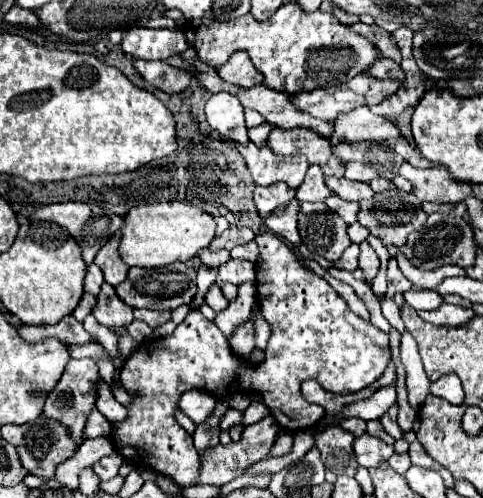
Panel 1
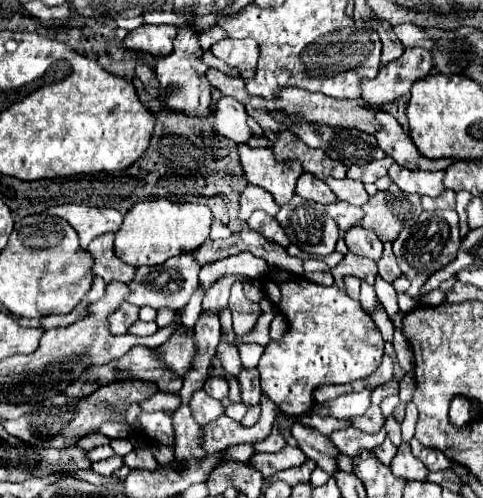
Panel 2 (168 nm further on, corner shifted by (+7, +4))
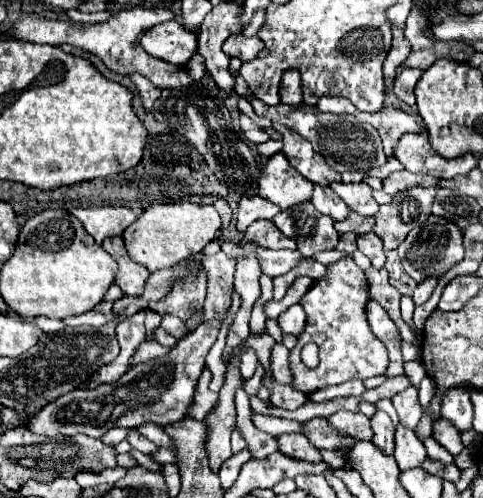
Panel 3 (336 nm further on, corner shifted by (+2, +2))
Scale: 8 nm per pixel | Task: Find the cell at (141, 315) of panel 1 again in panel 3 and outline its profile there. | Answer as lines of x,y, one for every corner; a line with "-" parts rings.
146,310
146,336
148,336
148,338
152,338
154,330
160,326
160,320
162,320
160,314
156,314
156,312
152,312
152,310

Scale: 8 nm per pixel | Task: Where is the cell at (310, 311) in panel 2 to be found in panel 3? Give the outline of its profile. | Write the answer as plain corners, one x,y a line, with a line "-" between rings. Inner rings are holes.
342,258
326,266
326,276
320,278
308,294
302,296
300,304
308,314
304,332
298,336
298,344
290,350
290,368
294,374
294,388
304,394
312,394
326,386
342,384
346,380
358,378
366,380
370,376
380,376
388,368
386,346
372,334
366,320
368,304
368,280
364,270
356,266
352,258
-
306,342
314,342
320,348
320,364
316,368
306,368
300,360
300,350

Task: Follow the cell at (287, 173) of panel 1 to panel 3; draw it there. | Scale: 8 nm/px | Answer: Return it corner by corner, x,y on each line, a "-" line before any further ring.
284,152
274,154
262,166
262,172
264,174
260,178
258,194
272,204
278,204
282,210
310,200
314,184
310,184
310,180
306,180
296,168
290,166

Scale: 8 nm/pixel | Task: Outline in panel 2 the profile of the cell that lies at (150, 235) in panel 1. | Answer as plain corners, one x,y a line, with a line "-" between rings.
165,198
137,202
123,218
119,232
115,234
115,254
129,266
157,266
167,258
197,250
209,236
213,222
211,210
191,202
171,202

